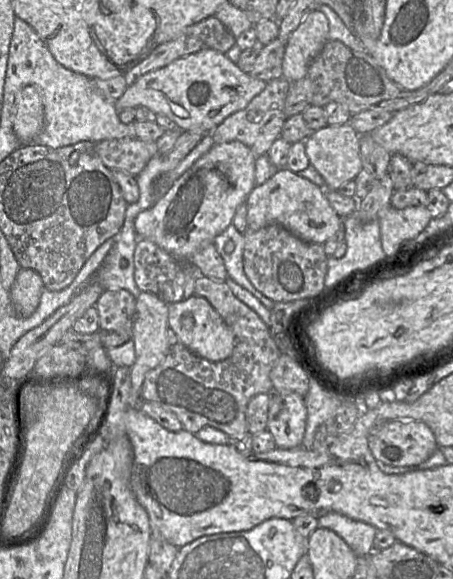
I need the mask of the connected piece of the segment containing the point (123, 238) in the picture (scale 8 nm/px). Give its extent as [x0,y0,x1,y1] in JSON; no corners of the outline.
[91,207,148,297]

